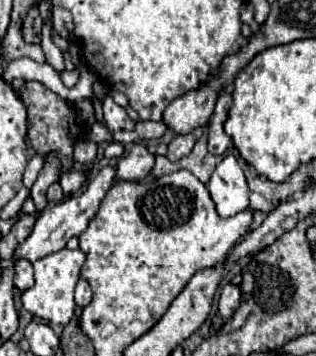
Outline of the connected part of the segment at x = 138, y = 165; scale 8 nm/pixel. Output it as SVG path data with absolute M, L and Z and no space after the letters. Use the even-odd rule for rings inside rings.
M134 143L132 151L120 159L116 181L142 181L154 167L154 155L142 143Z

